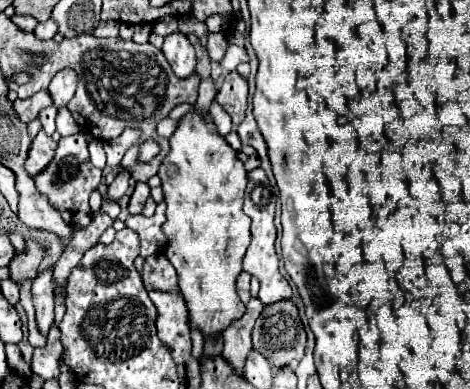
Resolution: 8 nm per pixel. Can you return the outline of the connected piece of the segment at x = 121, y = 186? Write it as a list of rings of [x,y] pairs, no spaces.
[[[122,170],[122,172],[116,176],[116,180],[108,186],[108,196],[110,196],[112,200],[118,200],[118,198],[128,190],[128,180],[130,180],[130,172],[128,172],[128,170]]]

